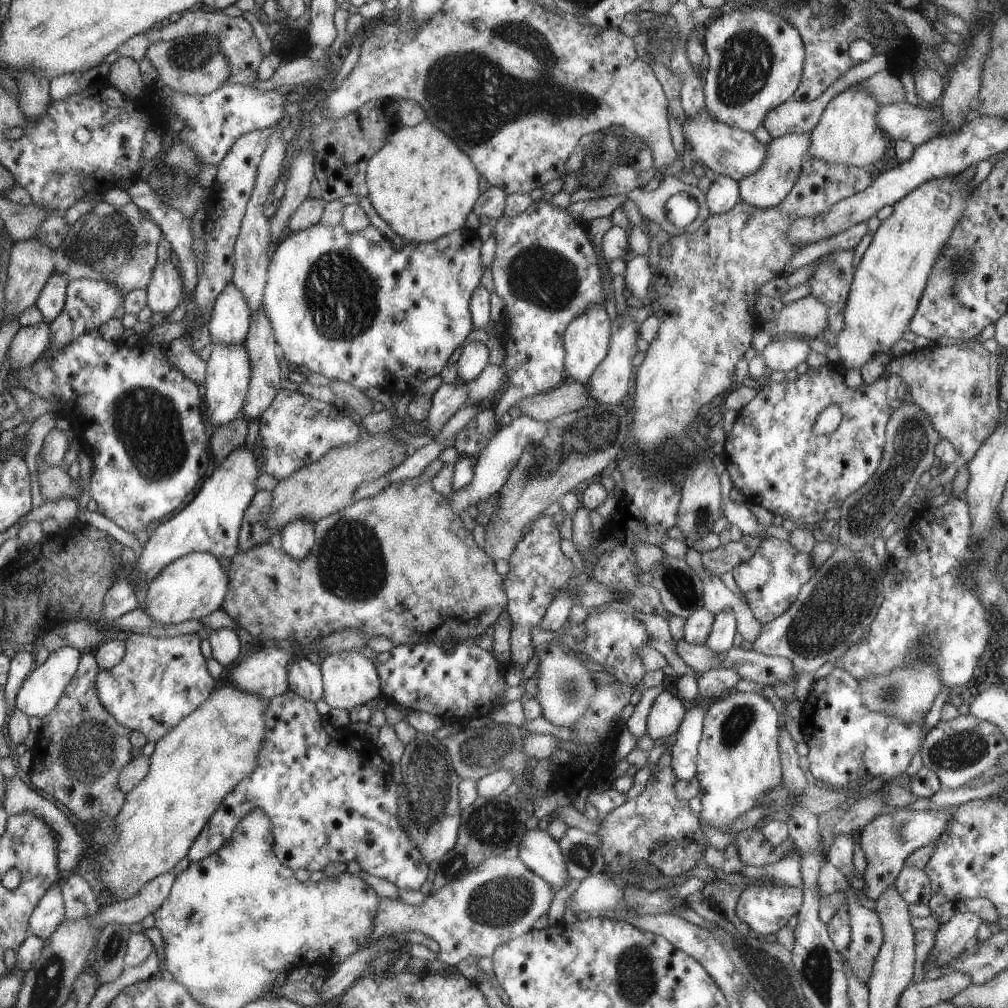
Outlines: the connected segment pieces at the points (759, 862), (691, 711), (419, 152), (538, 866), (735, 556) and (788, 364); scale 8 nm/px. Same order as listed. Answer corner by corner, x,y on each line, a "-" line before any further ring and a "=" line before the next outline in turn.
758,829
743,830
733,837
742,865
763,866
776,863
794,846
789,838
783,840
779,846
771,846
763,839
=
703,703
690,705
682,726
679,726
675,734
670,768
676,780
691,780
695,775
697,746
700,742
705,707
=
428,120
412,128
400,127
390,134
386,145
371,156
366,166
367,198
379,218
407,243
432,242
463,228
467,212
479,197
479,176
475,172
477,168
473,166
454,140
437,127
432,127
=
532,822
523,836
525,838
518,846
518,858
554,890
567,886
571,878
563,864
557,842
545,832
544,825
=
743,535
736,542
730,541
725,546
720,546
714,550
701,552
701,564
707,572
721,575
725,572
731,572
735,566
741,562
747,562
757,552
761,541
759,538
749,538
=
792,338
773,340
765,345
760,352
761,367
772,371
788,372
805,362
811,351
808,340
793,340

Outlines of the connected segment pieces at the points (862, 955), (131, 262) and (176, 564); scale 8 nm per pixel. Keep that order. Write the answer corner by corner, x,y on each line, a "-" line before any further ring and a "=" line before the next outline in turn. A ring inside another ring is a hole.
849,887
845,891
847,897
847,915
849,916
850,940
846,950
843,952
846,962
853,976
859,983
867,983
873,968
874,960
877,957
882,944
882,929
879,918
874,910
868,910
858,905
860,892
=
105,201
92,209
91,214
84,215
76,220
71,228
69,236
63,240
63,244
54,250
55,274
67,276
69,282
79,278
106,281
115,284
123,294
136,289
142,289
149,285
154,276
155,266
159,266
159,242
163,242
166,235
163,228
135,202
129,202
126,206
114,206
=
194,551
178,557
149,582
144,614
159,624
180,624
187,620
198,620
221,607
228,588
225,572
221,570
215,556

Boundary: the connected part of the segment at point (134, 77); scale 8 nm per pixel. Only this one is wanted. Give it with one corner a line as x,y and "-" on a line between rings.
119,57
111,65
111,73
106,81
115,86
127,98
139,98
144,90
138,64
131,58

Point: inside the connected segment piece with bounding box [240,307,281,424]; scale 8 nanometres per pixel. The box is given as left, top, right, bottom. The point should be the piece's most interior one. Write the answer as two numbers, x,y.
265,382

